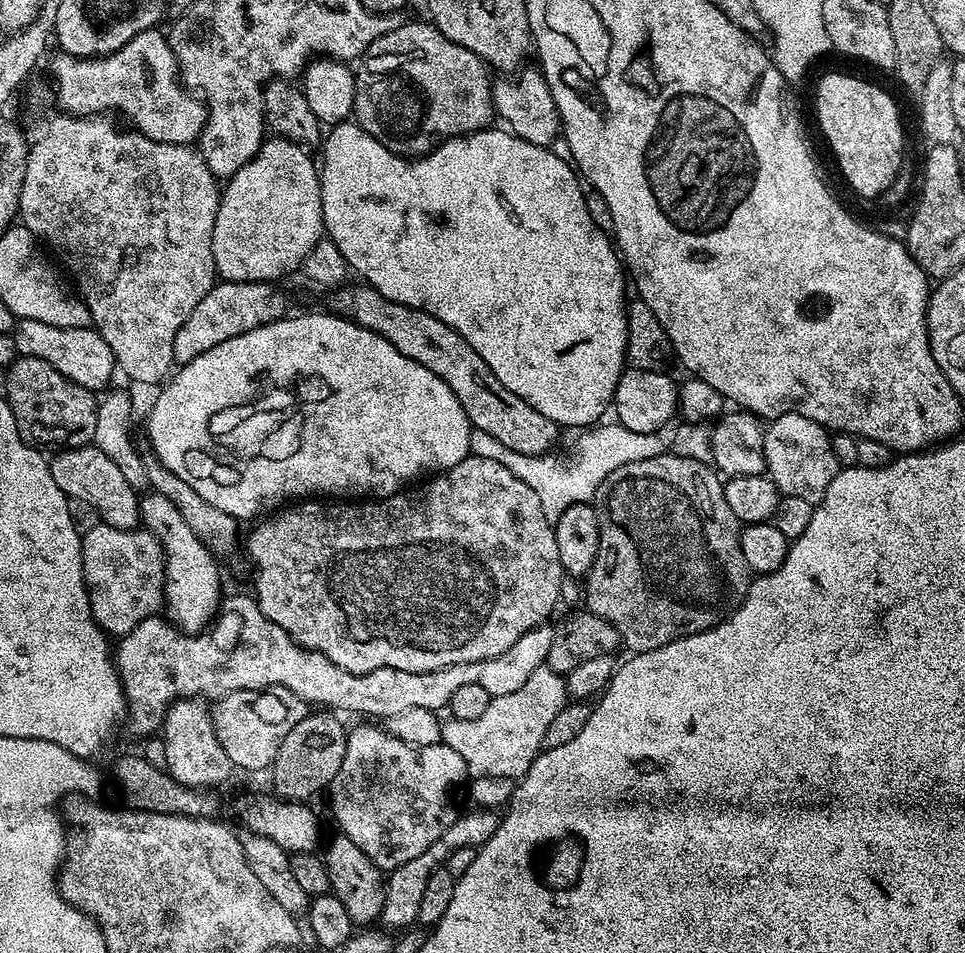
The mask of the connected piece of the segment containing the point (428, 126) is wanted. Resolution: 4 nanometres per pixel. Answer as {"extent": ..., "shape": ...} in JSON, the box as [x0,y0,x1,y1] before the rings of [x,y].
{"extent":[354,22,494,158],"shape":[[[406,22],[402,26],[398,26],[398,30],[390,30],[386,34],[382,34],[364,51],[363,59],[359,61],[358,67],[354,72],[356,77],[356,97],[354,98],[355,123],[359,124],[362,130],[366,130],[366,134],[370,134],[378,142],[382,142],[382,146],[386,146],[386,150],[396,152],[399,156],[419,158],[429,152],[433,152],[445,140],[451,140],[454,136],[468,136],[472,132],[480,132],[493,123],[492,86],[494,80],[493,77],[488,77],[488,72],[490,73],[489,65],[479,60],[469,48],[455,44],[453,40],[443,36],[436,29],[435,24],[431,22],[425,22],[425,24]]]}

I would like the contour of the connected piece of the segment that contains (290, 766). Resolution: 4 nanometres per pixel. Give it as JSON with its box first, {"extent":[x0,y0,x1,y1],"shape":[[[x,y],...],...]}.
{"extent":[270,710,348,803],"shape":[[[316,710],[314,714],[307,713],[288,732],[280,742],[279,752],[273,760],[270,769],[273,793],[283,801],[303,803],[311,801],[318,792],[331,785],[333,778],[345,761],[348,745],[348,730],[340,719],[328,710]]]}

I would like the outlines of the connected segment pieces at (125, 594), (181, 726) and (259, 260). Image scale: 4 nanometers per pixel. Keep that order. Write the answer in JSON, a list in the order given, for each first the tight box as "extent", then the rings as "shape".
[{"extent":[80,522,164,638],"shape":[[[102,522],[94,526],[94,530],[83,533],[80,549],[84,585],[88,591],[88,600],[92,603],[92,617],[105,633],[116,638],[122,637],[130,630],[134,630],[138,622],[161,611],[164,602],[164,547],[156,541],[154,534],[140,526],[118,530]]]},{"extent":[162,699,234,790],"shape":[[[203,699],[178,700],[168,707],[162,725],[162,739],[166,746],[166,771],[175,780],[182,782],[182,786],[216,790],[234,772],[234,765],[230,762],[222,742],[218,742],[214,734],[212,714]]]},{"extent":[214,139,325,282],"shape":[[[265,139],[252,161],[242,170],[227,177],[220,193],[218,214],[214,218],[214,266],[221,281],[276,282],[279,276],[288,276],[304,263],[306,254],[325,235],[324,211],[320,197],[320,174],[317,161],[308,157],[309,149],[292,140]]]}]

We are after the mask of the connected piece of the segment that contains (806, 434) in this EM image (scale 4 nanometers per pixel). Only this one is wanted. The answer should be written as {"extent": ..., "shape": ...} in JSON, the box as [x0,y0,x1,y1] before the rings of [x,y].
{"extent":[764,412,841,506],"shape":[[[797,412],[782,414],[775,417],[764,430],[764,467],[767,475],[772,477],[778,490],[785,496],[806,498],[816,506],[823,501],[824,496],[831,489],[834,478],[840,475],[841,462],[832,449],[832,436],[829,429],[823,428],[818,422],[806,418]]]}

